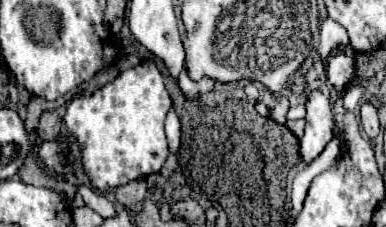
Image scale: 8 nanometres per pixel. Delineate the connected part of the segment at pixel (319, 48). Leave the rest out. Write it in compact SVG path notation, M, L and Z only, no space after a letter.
M326 18L320 26L320 38L318 38L314 56L318 56L320 60L326 60L338 46L344 46L344 44L348 44L346 30L338 22Z

